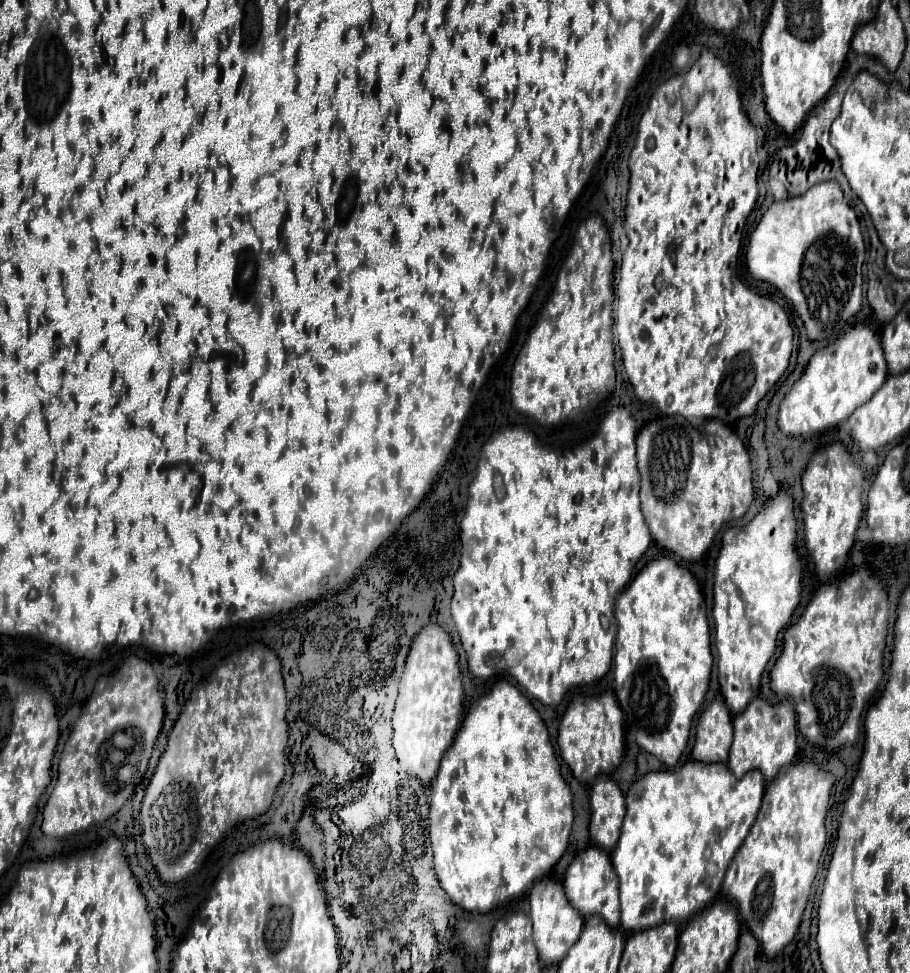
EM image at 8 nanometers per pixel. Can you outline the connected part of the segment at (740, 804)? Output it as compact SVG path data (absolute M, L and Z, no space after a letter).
M687 760L681 768L673 768L673 770L657 770L657 772L647 772L643 774L637 782L631 784L627 796L625 796L625 806L627 806L627 814L625 814L625 822L621 828L621 838L615 844L615 848L611 850L611 862L613 868L619 876L619 884L621 884L621 928L627 932L637 932L641 928L651 928L657 926L665 920L687 920L689 916L693 916L693 912L699 912L701 908L705 908L705 904L709 904L709 900L713 900L719 894L719 888L723 884L723 876L725 870L729 866L729 862L733 860L739 844L745 840L745 836L749 834L759 806L761 806L761 798L763 798L763 790L765 790L765 778L761 776L761 772L757 770L749 770L745 776L737 778L727 764L703 764L699 760Z

